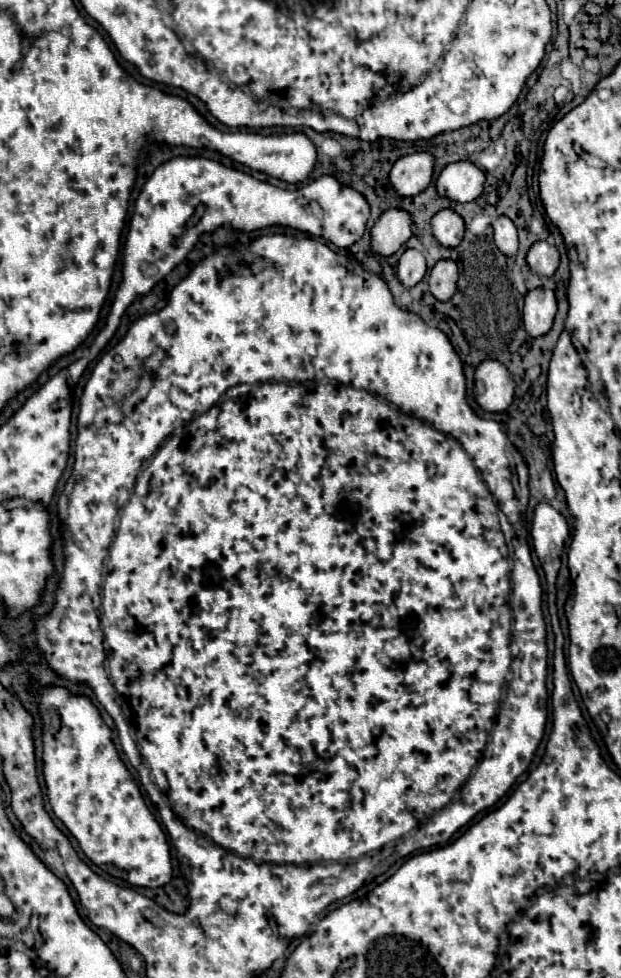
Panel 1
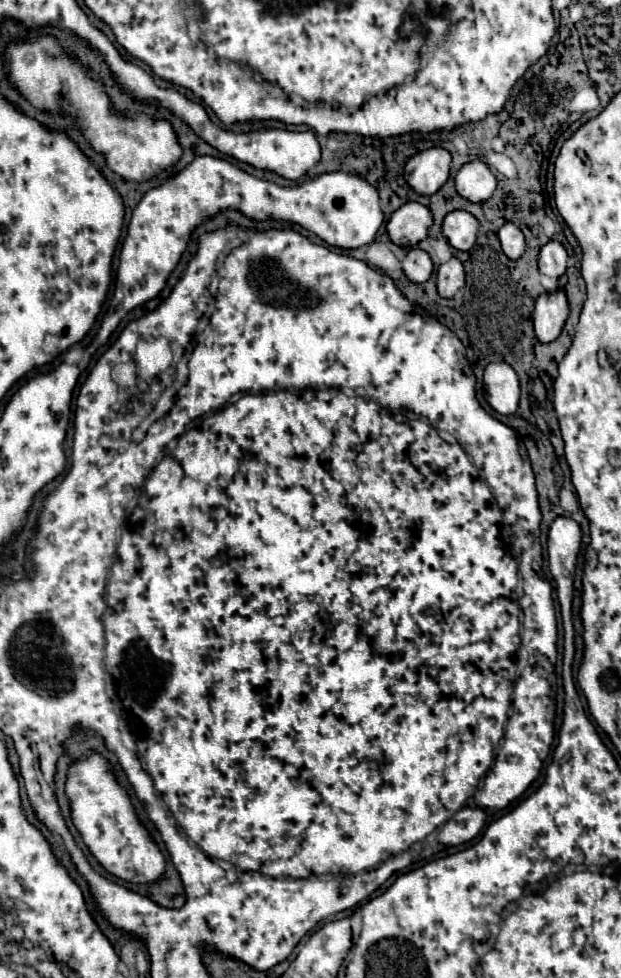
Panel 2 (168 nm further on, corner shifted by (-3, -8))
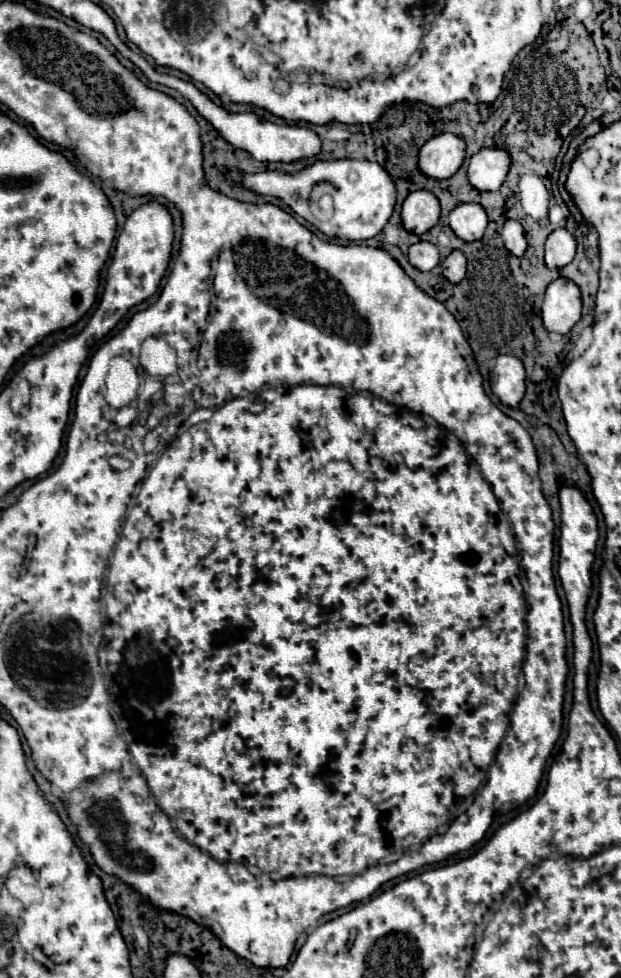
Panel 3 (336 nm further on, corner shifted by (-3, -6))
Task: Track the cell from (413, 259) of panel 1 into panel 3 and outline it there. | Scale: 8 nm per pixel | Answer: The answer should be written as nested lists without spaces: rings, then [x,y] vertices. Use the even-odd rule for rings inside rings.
[[[422,240],[410,246],[408,258],[410,258],[410,264],[412,264],[414,268],[422,270],[422,272],[432,270],[432,268],[438,264],[438,260],[440,260],[438,248],[436,248],[432,242],[422,242]]]

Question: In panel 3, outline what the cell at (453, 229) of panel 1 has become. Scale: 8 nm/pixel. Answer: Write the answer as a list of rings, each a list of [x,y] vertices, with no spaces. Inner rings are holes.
[[[458,204],[450,212],[450,228],[464,242],[474,242],[484,236],[488,216],[480,204]]]

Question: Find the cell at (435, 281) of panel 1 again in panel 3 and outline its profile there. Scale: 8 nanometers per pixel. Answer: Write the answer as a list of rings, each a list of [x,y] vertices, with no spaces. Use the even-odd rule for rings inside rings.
[[[460,250],[450,252],[450,256],[442,262],[442,272],[452,284],[458,284],[458,280],[466,276],[466,256]]]

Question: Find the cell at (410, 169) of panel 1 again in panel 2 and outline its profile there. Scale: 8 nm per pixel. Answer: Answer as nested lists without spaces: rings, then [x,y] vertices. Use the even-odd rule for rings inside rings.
[[[444,148],[418,152],[404,166],[404,180],[420,196],[436,194],[450,176],[450,160],[450,152]]]

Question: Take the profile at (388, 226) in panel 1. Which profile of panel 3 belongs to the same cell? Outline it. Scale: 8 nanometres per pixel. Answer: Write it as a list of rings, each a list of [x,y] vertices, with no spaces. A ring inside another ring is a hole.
[[[428,190],[412,192],[402,204],[402,224],[408,232],[424,234],[428,232],[440,218],[438,198]]]

